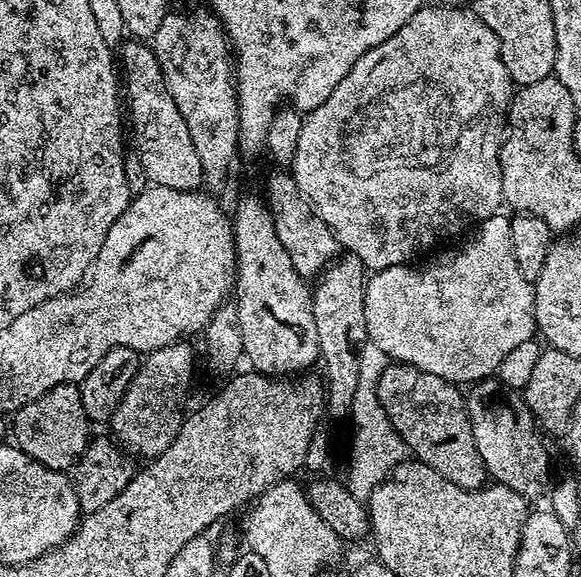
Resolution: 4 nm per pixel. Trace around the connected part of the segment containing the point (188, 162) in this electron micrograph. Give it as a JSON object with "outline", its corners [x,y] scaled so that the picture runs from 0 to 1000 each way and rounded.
{"outline":[[[220,68],[205,80],[203,106],[210,114],[210,154],[217,163],[224,224],[234,229],[232,256],[256,315],[293,324],[293,331],[339,333],[351,317],[348,276],[341,276],[341,262],[334,262],[334,241],[327,241],[320,206],[313,206],[299,172],[293,172],[269,90],[246,69]]]}

